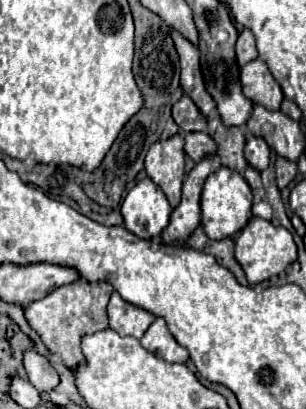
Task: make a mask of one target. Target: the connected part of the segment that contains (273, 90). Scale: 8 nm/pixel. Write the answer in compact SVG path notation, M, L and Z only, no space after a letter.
M260 58L242 66L240 82L242 82L246 98L250 98L254 104L262 104L268 110L280 108L284 100L282 88L274 80L274 76L268 72L268 66Z

